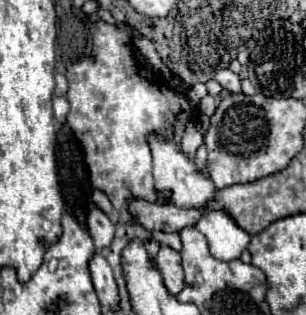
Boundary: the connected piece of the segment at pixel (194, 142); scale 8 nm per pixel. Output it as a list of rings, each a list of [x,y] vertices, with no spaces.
[[[193,123],[187,125],[187,131],[185,131],[183,141],[181,141],[181,149],[185,151],[185,155],[193,159],[193,155],[195,155],[195,151],[199,149],[201,143],[203,143],[203,135],[199,133],[199,129],[197,129]]]

